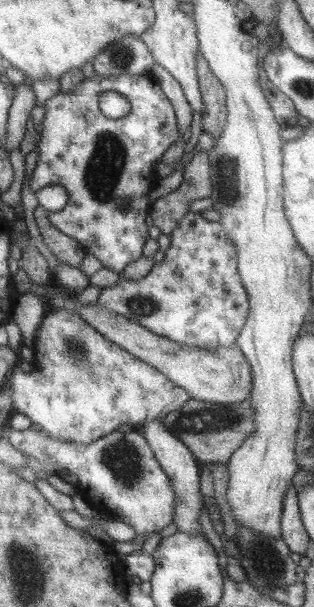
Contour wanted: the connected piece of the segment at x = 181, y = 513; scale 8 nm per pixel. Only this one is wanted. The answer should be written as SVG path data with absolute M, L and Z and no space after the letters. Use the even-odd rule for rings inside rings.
M162 418L155 420L148 420L141 424L137 429L147 439L148 445L152 448L155 458L160 462L161 468L167 474L175 493L175 508L173 515L173 524L177 527L179 532L185 534L200 534L206 537L199 525L199 516L205 508L200 493L200 474L201 463L195 458L195 455L189 450L189 447L173 432L167 430L162 423Z

